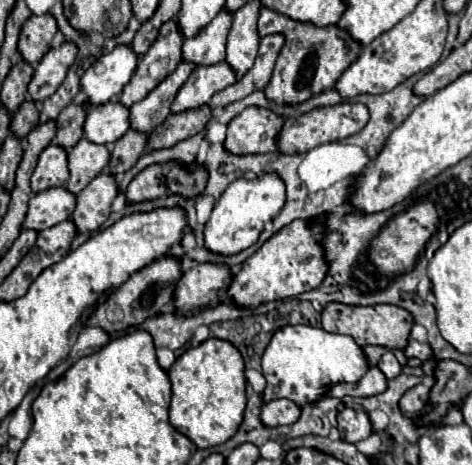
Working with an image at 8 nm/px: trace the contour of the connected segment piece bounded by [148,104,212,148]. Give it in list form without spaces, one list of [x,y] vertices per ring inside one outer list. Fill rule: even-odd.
[[[204,104],[196,110],[186,110],[180,114],[170,114],[148,138],[148,146],[152,148],[170,148],[180,140],[192,138],[206,128],[212,112],[210,106]]]

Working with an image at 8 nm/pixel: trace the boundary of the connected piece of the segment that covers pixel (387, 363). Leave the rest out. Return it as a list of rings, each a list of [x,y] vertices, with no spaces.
[[[386,352],[382,358],[380,358],[380,362],[378,362],[378,368],[386,374],[386,378],[396,378],[398,374],[400,374],[400,364],[398,364],[398,360],[396,360],[396,356],[392,354],[392,352]]]

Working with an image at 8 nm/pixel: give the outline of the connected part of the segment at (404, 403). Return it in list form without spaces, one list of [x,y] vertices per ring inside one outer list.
[[[424,384],[414,386],[412,390],[408,390],[404,394],[404,398],[400,398],[400,410],[406,414],[420,414],[426,408],[428,402],[428,388]]]

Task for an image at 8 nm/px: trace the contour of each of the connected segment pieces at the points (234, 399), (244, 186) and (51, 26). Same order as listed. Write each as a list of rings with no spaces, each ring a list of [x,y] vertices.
[[[208,338],[206,342],[182,352],[168,370],[172,382],[170,424],[188,436],[198,448],[212,448],[230,440],[246,408],[244,360],[228,340]]]
[[[262,174],[254,180],[238,178],[234,180],[218,198],[210,220],[206,222],[204,238],[206,238],[206,248],[216,252],[216,254],[238,254],[246,250],[248,246],[256,244],[260,232],[264,230],[264,224],[270,222],[284,206],[284,182],[278,174]]]
[[[52,14],[30,16],[22,26],[20,42],[18,42],[18,50],[22,52],[24,60],[28,60],[30,64],[40,62],[42,56],[48,52],[48,46],[56,36],[56,32],[58,32],[58,26]]]

